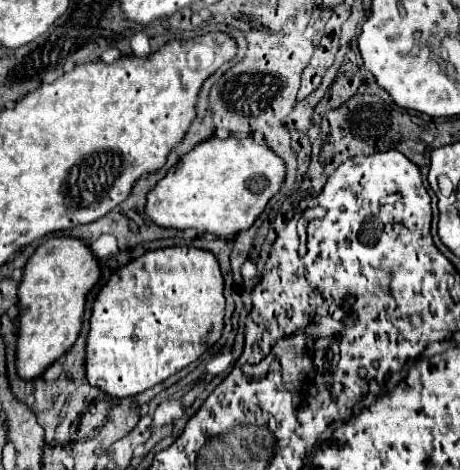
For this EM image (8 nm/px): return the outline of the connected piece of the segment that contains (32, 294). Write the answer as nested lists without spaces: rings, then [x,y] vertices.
[[[70,237],[44,241],[28,259],[18,287],[18,327],[16,327],[16,373],[24,381],[40,377],[76,341],[82,327],[86,293],[100,279],[98,261],[88,243]]]

